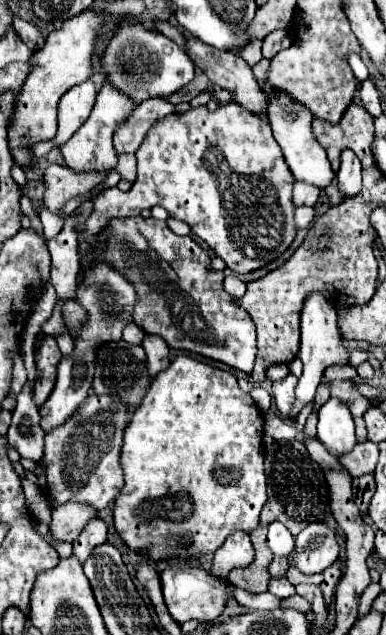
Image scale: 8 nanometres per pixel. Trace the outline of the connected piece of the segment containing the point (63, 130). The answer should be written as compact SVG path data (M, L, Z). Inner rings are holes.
M86 80L74 88L70 88L58 104L58 134L56 138L47 141L46 144L39 142L32 146L32 152L35 159L41 159L56 146L62 146L72 138L76 128L80 128L94 106L96 100L96 88L92 80Z

